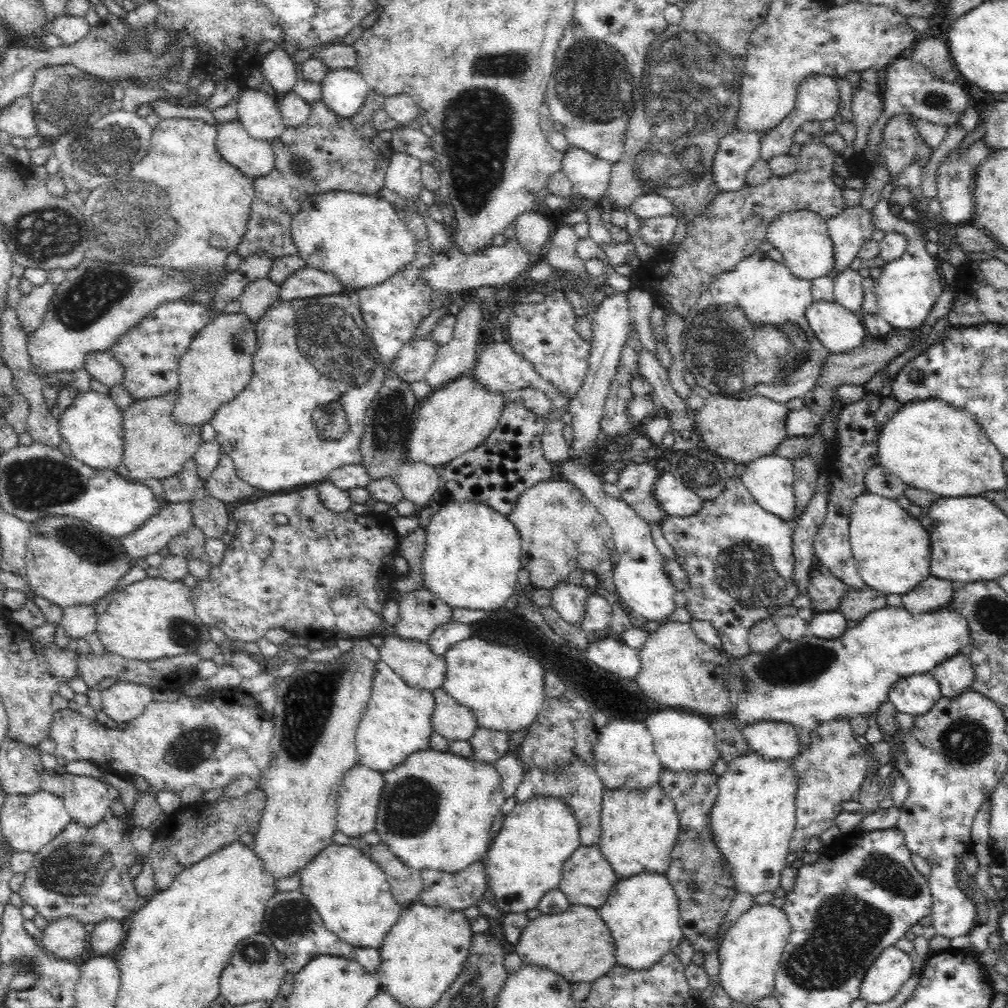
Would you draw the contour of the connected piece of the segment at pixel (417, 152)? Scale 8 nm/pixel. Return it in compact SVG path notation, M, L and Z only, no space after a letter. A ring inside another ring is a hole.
M410 125L399 126L391 130L392 138L389 143L393 152L403 152L418 157L422 162L428 163L436 158L433 151L432 140L426 137L421 130L414 130Z

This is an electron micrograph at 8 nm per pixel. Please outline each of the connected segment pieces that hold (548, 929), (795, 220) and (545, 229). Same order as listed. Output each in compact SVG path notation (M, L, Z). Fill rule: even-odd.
M570 906L562 914L532 920L521 931L514 948L525 963L542 964L542 968L550 968L550 972L556 972L571 983L594 983L617 966L613 937L606 924L598 918L596 910L586 906Z
M804 210L783 212L769 226L767 241L782 254L783 264L800 280L813 281L833 270L833 241L830 240L825 220L818 213Z
M537 210L521 212L514 220L515 238L530 255L530 267L540 262L540 247L547 241L553 232L551 219Z

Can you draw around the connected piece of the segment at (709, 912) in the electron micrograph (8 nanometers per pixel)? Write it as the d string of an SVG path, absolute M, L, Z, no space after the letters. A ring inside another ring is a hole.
M663 770L657 782L665 792L665 795L672 801L680 823L678 840L676 844L674 844L671 852L670 868L668 868L668 872L665 872L664 875L669 880L669 883L677 895L678 910L680 913L679 919L683 936L686 937L687 940L690 940L696 952L703 951L704 953L721 947L722 939L716 938L716 936L718 936L717 928L724 918L726 909L730 906L732 897L735 895L733 882L729 877L729 872L725 870L725 862L721 860L720 853L717 851L714 841L712 827L709 826L709 810L712 808L718 792L717 778L718 776L716 776L713 771L670 772L669 770ZM692 880L695 880L697 884L699 884L699 891L695 893L687 889L688 882L692 882Z

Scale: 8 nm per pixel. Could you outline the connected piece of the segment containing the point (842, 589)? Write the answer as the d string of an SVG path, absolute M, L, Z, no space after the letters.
M821 564L812 566L809 575L810 586L807 592L812 600L810 608L814 614L837 611L842 598L848 592L848 586Z

